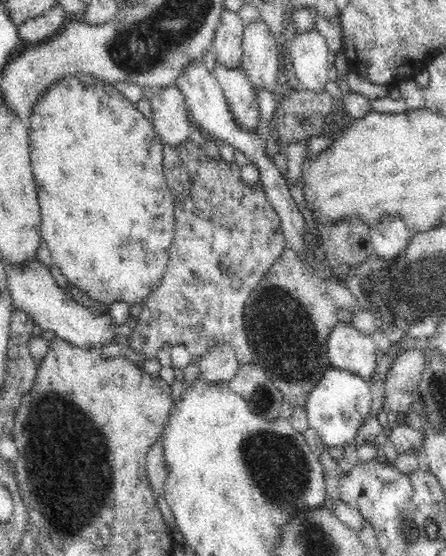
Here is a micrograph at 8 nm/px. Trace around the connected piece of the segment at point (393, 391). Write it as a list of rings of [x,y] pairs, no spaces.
[[[420,344],[412,350],[402,349],[386,373],[384,411],[407,412],[411,409],[411,401],[415,401],[411,393],[418,391],[425,364],[426,356]]]

